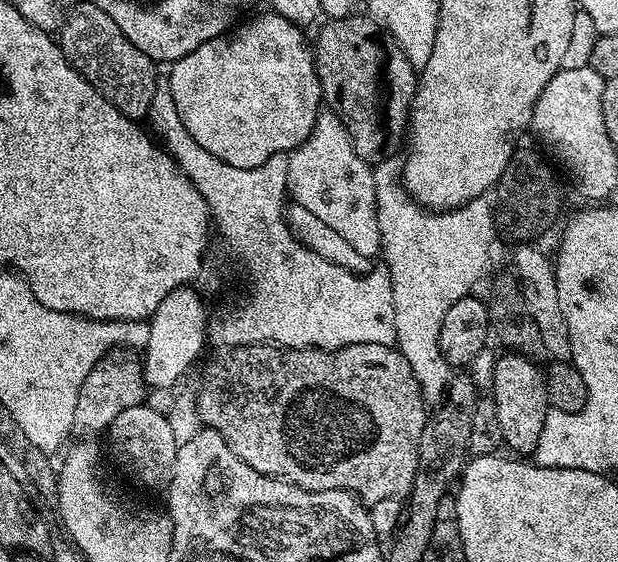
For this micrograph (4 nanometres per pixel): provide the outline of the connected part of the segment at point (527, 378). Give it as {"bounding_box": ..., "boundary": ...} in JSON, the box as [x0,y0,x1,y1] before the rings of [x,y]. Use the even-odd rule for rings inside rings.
{"bounding_box":[491,352,547,455],"boundary":[[[504,352],[504,357],[499,357],[495,361],[495,378],[491,381],[493,400],[497,407],[497,423],[501,423],[501,435],[503,436],[504,446],[515,455],[534,454],[537,441],[541,439],[541,427],[545,427],[547,418],[547,382],[540,366],[527,357],[522,357],[520,353]]]}

